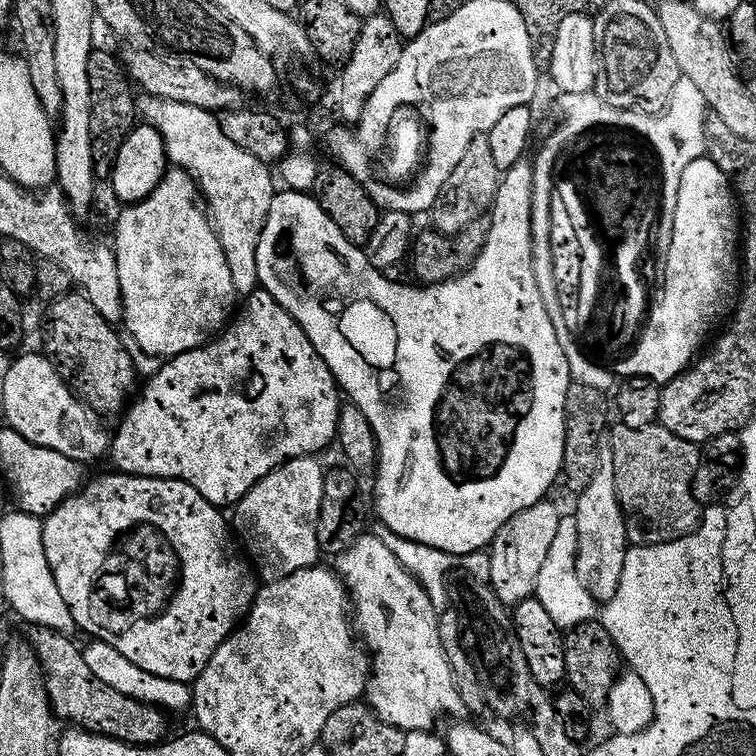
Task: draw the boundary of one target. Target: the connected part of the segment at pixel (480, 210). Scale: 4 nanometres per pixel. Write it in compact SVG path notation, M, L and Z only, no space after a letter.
M487 135L475 136L470 146L466 146L466 154L462 154L458 166L454 166L450 178L446 178L446 186L442 186L430 210L431 227L438 232L445 232L447 236L452 236L455 232L461 232L463 228L470 226L474 218L485 215L496 201L501 175L502 169L498 166L498 162L494 162Z

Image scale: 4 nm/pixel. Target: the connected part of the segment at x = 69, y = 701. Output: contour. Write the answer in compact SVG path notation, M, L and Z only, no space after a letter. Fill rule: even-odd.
M39 626L29 627L28 630L26 640L44 671L44 688L48 691L48 702L57 721L65 720L68 726L95 732L98 736L109 736L111 740L121 740L133 746L159 744L169 735L169 717L165 709L145 700L130 698L114 690L114 686L106 686L106 682L102 682L102 678L86 666L81 645L76 645L71 635Z

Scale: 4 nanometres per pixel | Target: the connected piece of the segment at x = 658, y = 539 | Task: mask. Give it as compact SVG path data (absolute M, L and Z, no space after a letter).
M659 422L637 428L617 423L615 427L611 429L610 451L629 545L665 544L694 532L702 519L702 506L692 493L692 479L700 465L701 449L674 434L674 430L666 430Z

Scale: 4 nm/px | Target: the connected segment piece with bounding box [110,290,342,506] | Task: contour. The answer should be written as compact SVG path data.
M263 290L249 292L245 300L248 301L244 304L244 313L240 317L237 315L215 338L200 348L191 348L177 356L167 357L161 363L164 365L145 382L144 389L140 393L139 391L135 393L136 401L134 401L134 396L131 403L123 409L119 417L121 418L120 425L117 426L116 432L114 428L114 435L110 440L110 460L116 463L113 465L119 471L126 472L129 476L155 476L165 480L185 480L190 486L194 486L194 490L198 490L198 494L205 496L212 504L235 506L246 494L246 490L250 490L250 486L257 484L270 470L274 470L278 465L285 464L287 460L292 460L296 456L320 454L328 443L331 445L335 441L342 392L335 378L332 377L332 371L328 369L326 362L322 362L318 350L314 350L302 326L298 326L296 319L269 292Z

